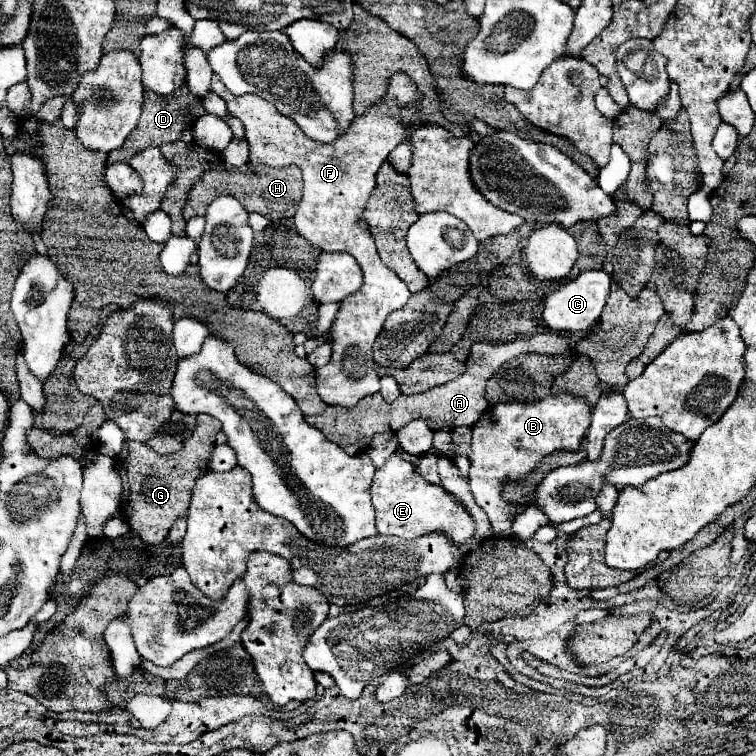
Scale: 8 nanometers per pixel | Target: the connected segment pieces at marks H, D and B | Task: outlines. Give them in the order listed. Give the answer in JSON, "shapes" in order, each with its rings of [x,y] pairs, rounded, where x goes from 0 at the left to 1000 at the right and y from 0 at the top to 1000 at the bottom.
{"shapes":[[[[295,214],[287,222],[274,225],[255,246],[242,275],[242,288],[250,291],[255,286],[269,286],[274,272],[287,259],[308,259],[327,275],[327,280],[340,280],[353,291],[382,288],[390,283],[393,270],[398,265],[398,222],[396,220],[356,222],[351,217],[337,214],[324,214],[319,222],[303,222],[303,217]]],[[[242,111],[242,114],[231,122],[231,127],[226,127],[226,130],[213,130],[213,127],[208,127],[208,124],[202,124],[202,122],[194,119],[194,122],[192,122],[189,151],[187,151],[187,159],[184,159],[179,175],[176,175],[173,183],[171,183],[171,190],[163,193],[163,196],[157,196],[155,201],[147,201],[147,204],[144,204],[142,220],[144,220],[147,214],[171,214],[181,201],[187,201],[187,198],[192,198],[192,196],[197,196],[197,193],[213,193],[213,190],[218,190],[218,188],[229,188],[229,185],[239,183],[242,172],[250,167],[250,151],[255,151],[258,159],[261,159],[266,151],[271,151],[269,140],[266,140],[263,135],[258,135],[258,132],[261,132],[261,130],[255,130],[255,127],[250,124],[250,116],[247,116],[245,111]]],[[[750,516],[726,521],[710,532],[657,532],[647,537],[626,561],[623,579],[623,622],[620,640],[631,667],[644,677],[655,709],[673,709],[679,693],[679,675],[660,656],[668,635],[687,635],[710,616],[716,603],[734,595],[763,598],[784,553],[784,537],[771,524],[758,524]]]]}

